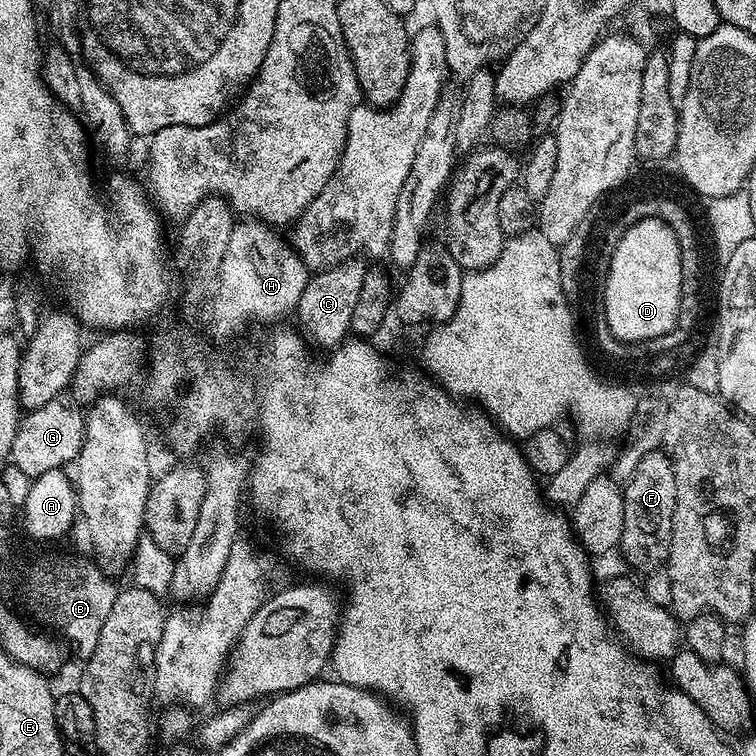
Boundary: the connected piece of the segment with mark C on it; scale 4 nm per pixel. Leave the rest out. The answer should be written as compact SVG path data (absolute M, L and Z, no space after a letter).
M345 260L337 266L321 269L311 277L299 300L296 317L298 316L300 324L299 331L313 345L316 343L328 350L343 343L351 329L355 305L358 303L366 272L365 265Z

